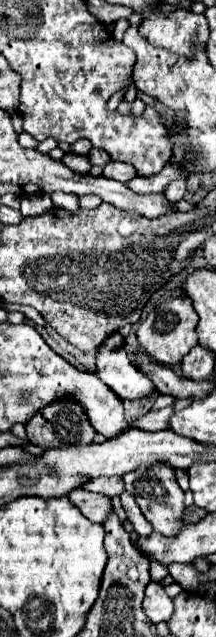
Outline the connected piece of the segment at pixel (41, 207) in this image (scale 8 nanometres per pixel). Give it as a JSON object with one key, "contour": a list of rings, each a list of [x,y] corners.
{"contour":[[[34,194],[30,198],[22,198],[20,212],[22,212],[22,216],[38,216],[38,214],[48,212],[52,208],[54,208],[54,204],[48,194]]]}

